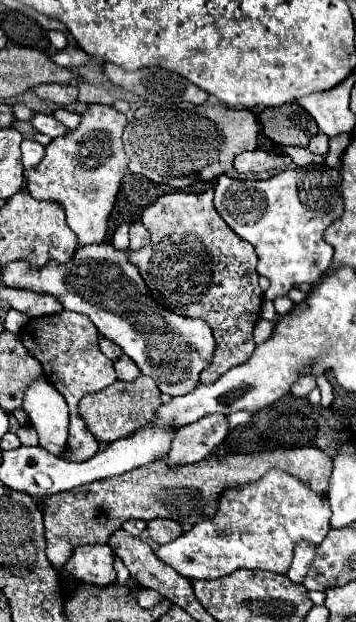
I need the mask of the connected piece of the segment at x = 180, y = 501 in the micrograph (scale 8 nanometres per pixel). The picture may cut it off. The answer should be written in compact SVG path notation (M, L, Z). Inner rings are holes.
M313 446L303 448L277 448L259 454L225 454L225 456L207 456L201 462L185 466L167 466L167 460L155 460L149 466L133 468L121 476L103 478L77 490L67 490L65 494L43 496L43 520L45 520L45 540L47 540L47 558L61 572L65 558L73 552L73 546L83 546L91 542L105 544L109 536L121 528L125 520L155 520L171 518L175 522L197 524L205 518L211 518L217 510L217 498L227 486L241 486L251 480L261 478L269 468L281 468L301 480L305 480L313 490L325 494L329 488L331 458Z

